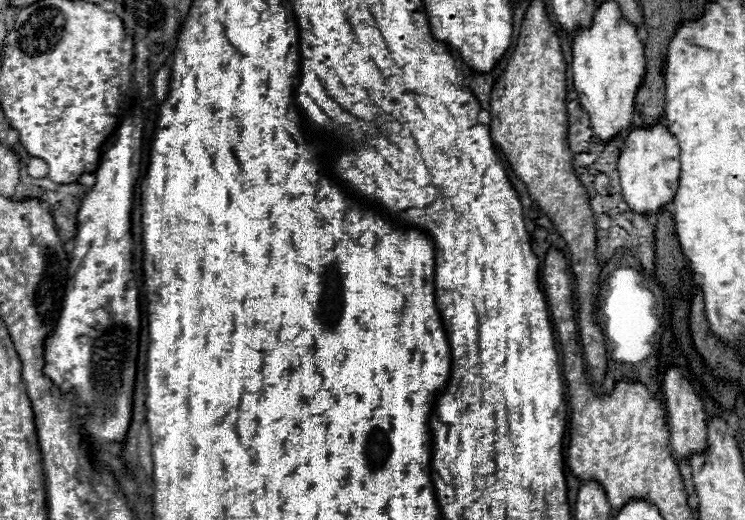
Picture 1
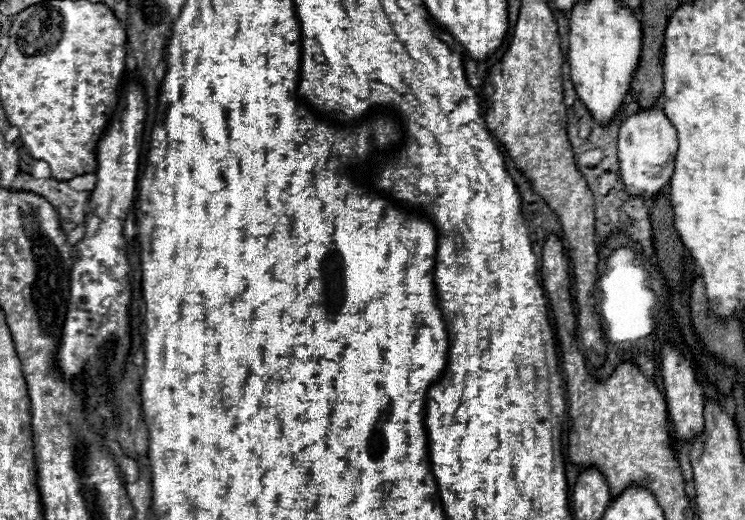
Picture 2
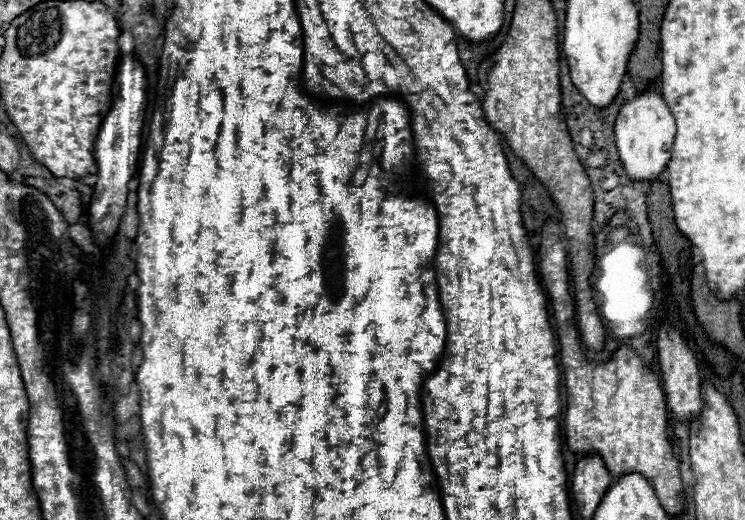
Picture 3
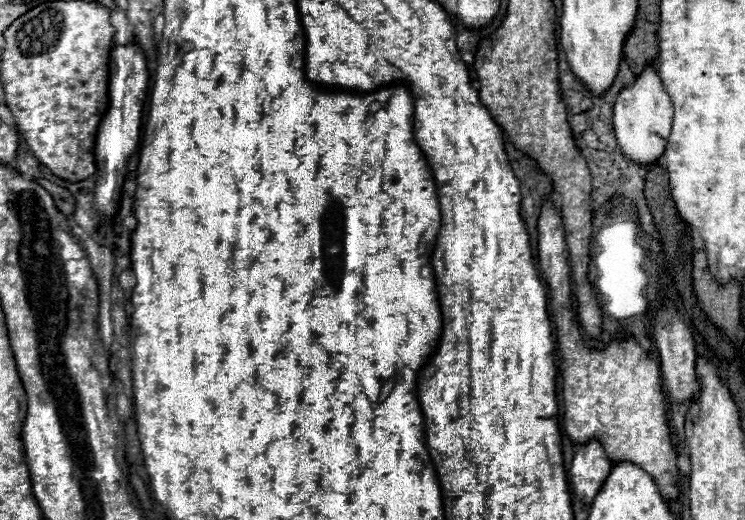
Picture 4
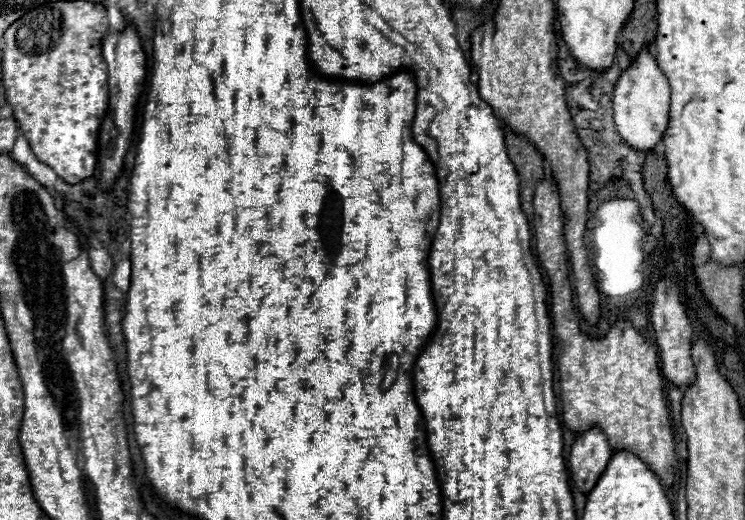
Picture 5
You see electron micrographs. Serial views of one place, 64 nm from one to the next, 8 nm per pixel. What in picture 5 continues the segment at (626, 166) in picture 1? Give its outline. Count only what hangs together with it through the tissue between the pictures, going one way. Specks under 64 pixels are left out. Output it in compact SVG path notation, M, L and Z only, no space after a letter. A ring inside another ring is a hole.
M644 48L640 52L640 56L636 58L636 62L626 72L622 72L622 76L614 88L612 104L614 104L614 124L616 124L618 136L630 148L636 148L642 152L652 152L668 128L670 86L648 48Z

